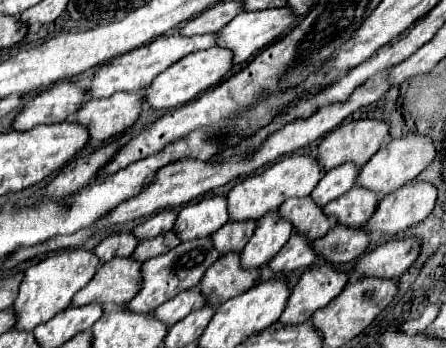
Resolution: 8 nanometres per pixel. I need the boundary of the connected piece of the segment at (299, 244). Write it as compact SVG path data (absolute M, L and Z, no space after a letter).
M291 235L291 239L285 243L285 247L271 259L269 267L275 273L287 273L295 271L299 267L307 269L317 259L317 253L313 251L313 245L309 239L301 239L301 235Z

